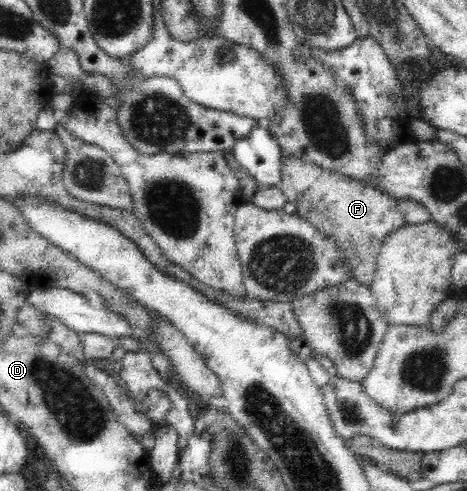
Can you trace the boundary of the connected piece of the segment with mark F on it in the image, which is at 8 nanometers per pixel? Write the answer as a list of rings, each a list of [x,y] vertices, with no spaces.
[[[284,156],[282,158],[281,189],[287,197],[287,201],[295,202],[296,213],[300,218],[322,232],[322,236],[332,238],[336,248],[342,254],[340,264],[346,268],[347,277],[354,278],[360,284],[370,287],[375,278],[377,259],[385,237],[407,225],[405,215],[399,208],[398,199],[389,197],[388,194],[379,189],[364,185],[359,180],[318,167],[314,162],[308,162],[296,158],[296,156]]]

